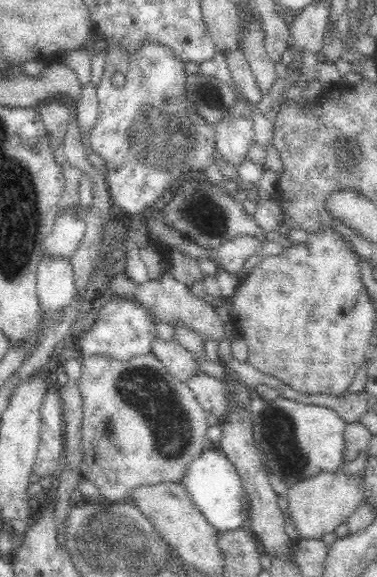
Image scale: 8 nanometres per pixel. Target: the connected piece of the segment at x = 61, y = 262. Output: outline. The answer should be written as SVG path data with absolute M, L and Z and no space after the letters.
M42 256L37 270L36 288L40 313L60 312L70 305L75 292L73 265L70 258L65 256Z

